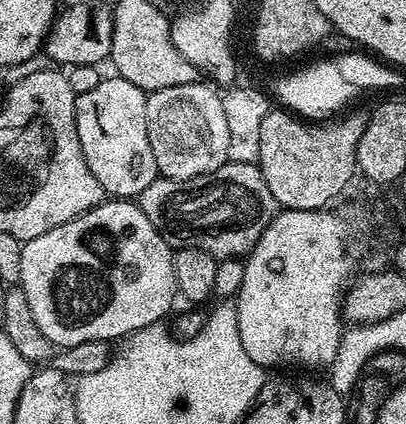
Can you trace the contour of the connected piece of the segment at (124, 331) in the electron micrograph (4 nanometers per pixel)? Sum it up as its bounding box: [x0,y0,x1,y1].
[20,199,176,347]

